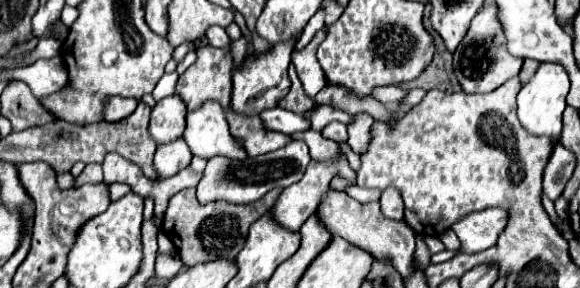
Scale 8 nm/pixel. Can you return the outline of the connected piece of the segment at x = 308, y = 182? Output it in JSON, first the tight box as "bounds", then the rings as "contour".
{"bounds":[272,158,356,232],"contour":[[[342,158],[342,160],[334,160],[334,162],[332,162],[332,160],[326,160],[326,162],[316,162],[316,160],[312,160],[312,162],[308,164],[308,168],[306,168],[304,178],[302,178],[300,182],[288,186],[288,188],[280,194],[280,198],[276,200],[276,204],[274,204],[274,208],[272,208],[272,214],[274,214],[276,222],[282,224],[282,226],[288,228],[288,230],[298,232],[298,230],[300,230],[300,224],[304,224],[304,220],[318,208],[318,202],[320,202],[320,198],[326,194],[328,184],[330,184],[330,180],[332,180],[334,176],[346,178],[346,180],[350,180],[350,182],[356,182],[356,174],[354,174],[354,170],[348,166],[348,162],[346,162],[344,158]]]}

